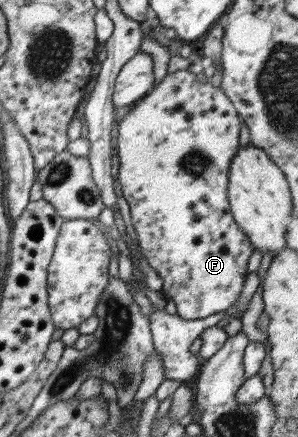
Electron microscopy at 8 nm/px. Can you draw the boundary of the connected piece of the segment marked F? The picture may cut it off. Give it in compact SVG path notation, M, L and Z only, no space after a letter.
M177 70L167 73L151 89L132 105L121 111L117 125L116 154L119 157L118 182L121 183L122 195L129 204L133 229L137 233L141 251L149 265L163 278L162 292L168 299L175 302L177 315L184 320L198 320L209 317L211 314L219 313L230 308L241 295L247 274L247 262L253 253L254 247L247 234L237 225L233 214L229 209L227 195L228 169L232 157L237 153L239 145L239 134L242 119L238 115L236 107L229 101L221 87L215 87L210 81L203 83L197 76L188 70Z

